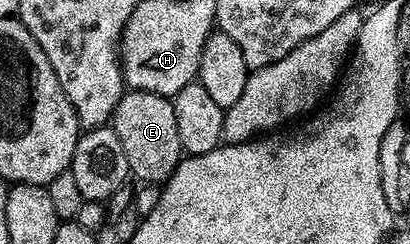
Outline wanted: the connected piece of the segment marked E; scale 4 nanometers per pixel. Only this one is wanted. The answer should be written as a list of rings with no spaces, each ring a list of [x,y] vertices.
[[[125,91],[114,110],[110,126],[118,134],[118,142],[122,142],[129,173],[135,179],[137,176],[140,184],[163,185],[165,180],[172,177],[172,171],[180,164],[184,147],[178,138],[178,122],[174,118],[174,106],[169,97]]]

